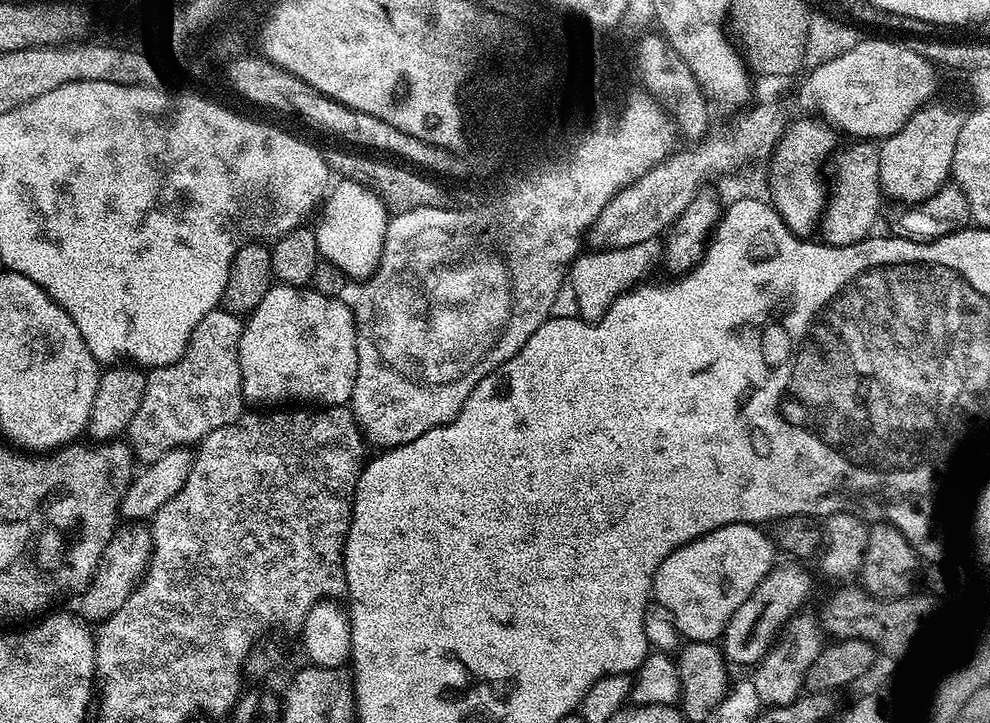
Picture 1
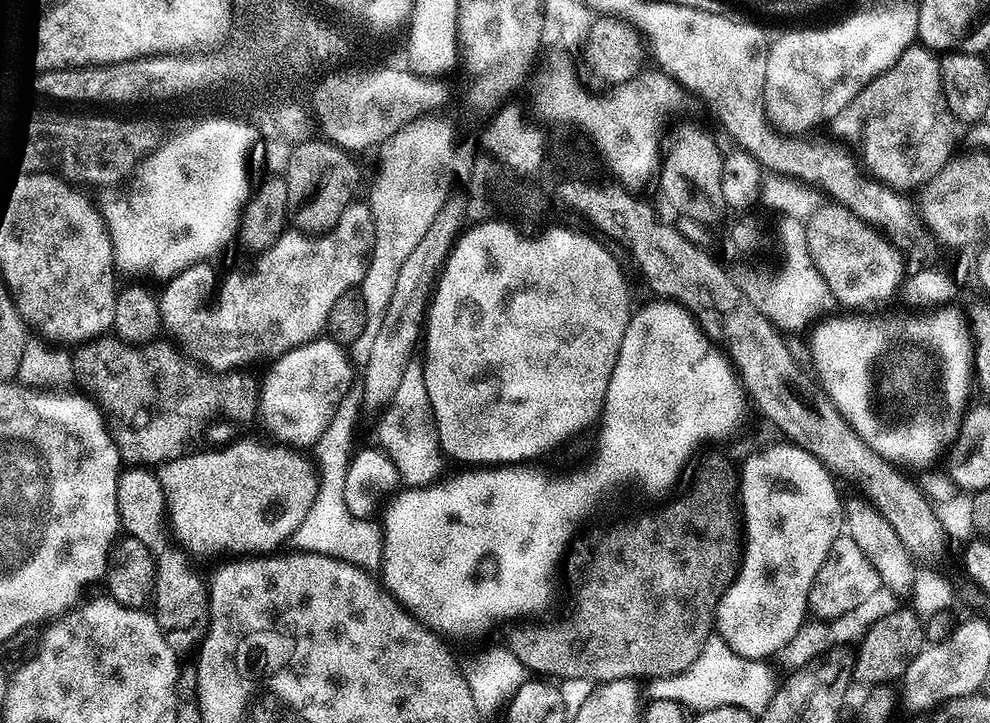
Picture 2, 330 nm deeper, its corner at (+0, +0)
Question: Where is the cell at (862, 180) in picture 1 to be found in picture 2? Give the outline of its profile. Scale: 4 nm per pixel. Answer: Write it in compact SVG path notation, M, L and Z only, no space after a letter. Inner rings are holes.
M921 44L910 45L890 70L878 74L852 99L846 117L860 131L859 159L871 179L889 186L893 191L919 189L940 171L955 151L957 140L965 141L969 125L950 112L941 84L939 57Z

